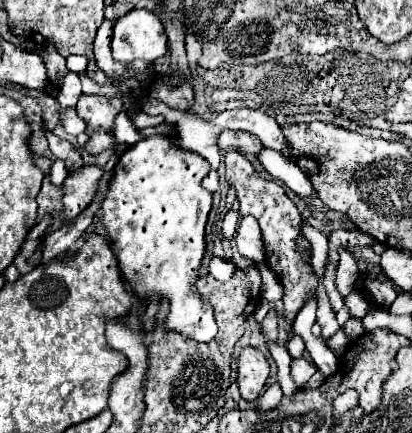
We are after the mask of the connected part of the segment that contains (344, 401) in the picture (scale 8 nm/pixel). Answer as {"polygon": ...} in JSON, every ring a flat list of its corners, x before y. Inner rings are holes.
{"polygon":[[345,392,335,398,335,416,341,416,343,412,351,410,357,406,357,394,355,392]]}

